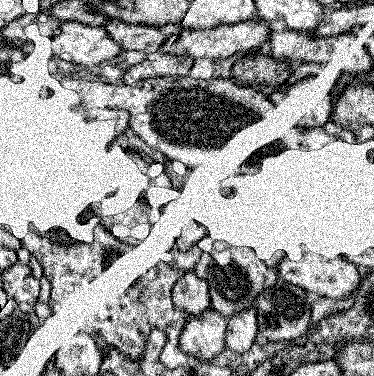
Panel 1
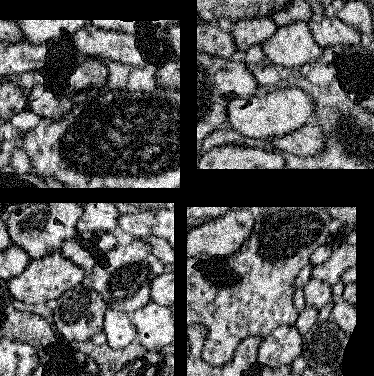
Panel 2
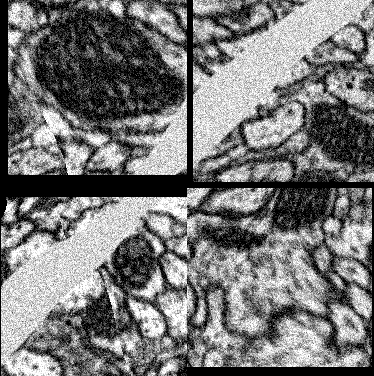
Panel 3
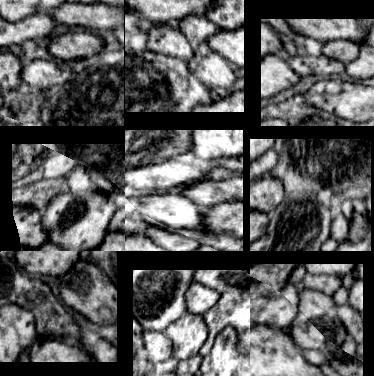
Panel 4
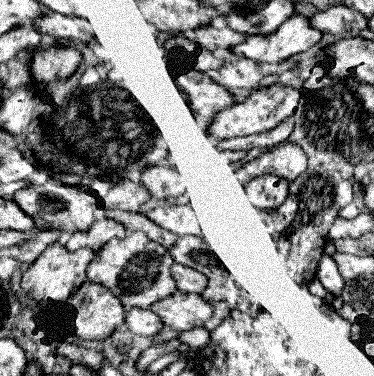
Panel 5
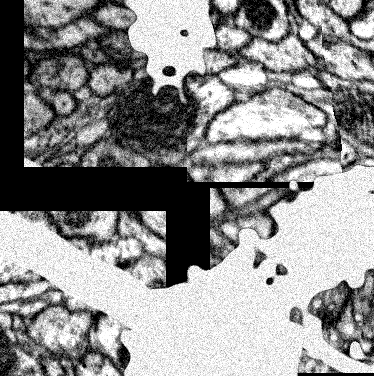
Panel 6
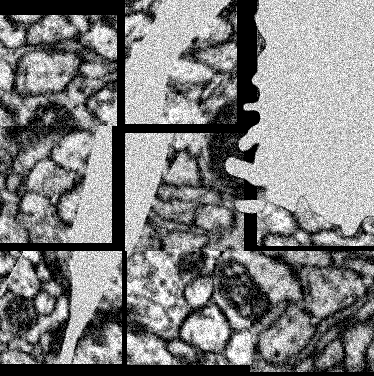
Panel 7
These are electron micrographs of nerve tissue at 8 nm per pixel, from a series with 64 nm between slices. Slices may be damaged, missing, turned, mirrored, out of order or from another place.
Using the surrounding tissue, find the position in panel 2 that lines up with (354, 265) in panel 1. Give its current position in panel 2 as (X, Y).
(11, 274)

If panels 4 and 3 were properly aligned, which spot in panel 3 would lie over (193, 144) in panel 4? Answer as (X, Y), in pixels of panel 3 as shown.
(238, 138)

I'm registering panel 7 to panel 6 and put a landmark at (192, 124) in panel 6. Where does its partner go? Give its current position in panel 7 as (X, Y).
(205, 163)

